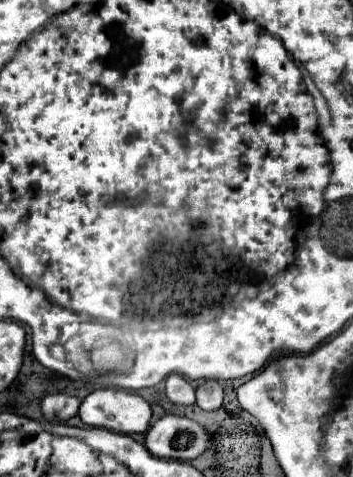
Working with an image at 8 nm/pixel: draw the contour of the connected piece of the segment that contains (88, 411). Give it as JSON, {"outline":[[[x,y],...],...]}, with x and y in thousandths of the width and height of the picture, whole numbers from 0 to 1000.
{"outline":[[[275,816],[252,824],[224,857],[224,874],[246,895],[286,895],[326,908],[411,908],[428,883],[422,845],[354,816]]]}

